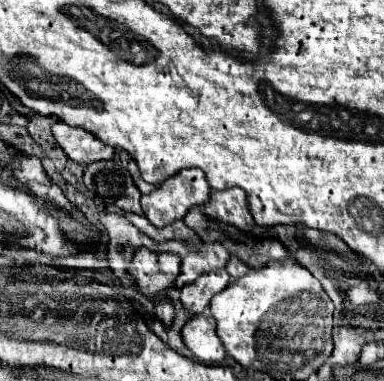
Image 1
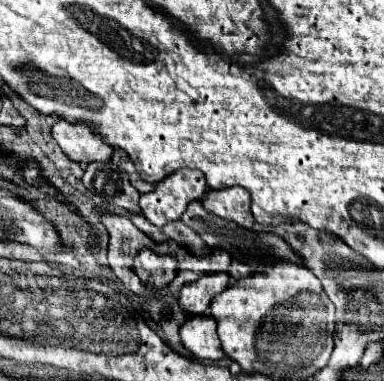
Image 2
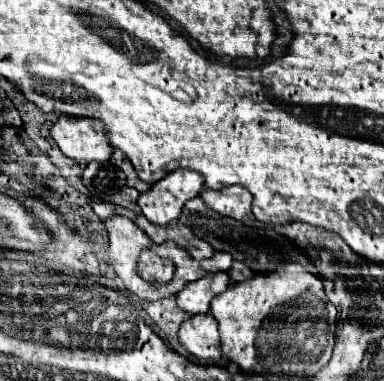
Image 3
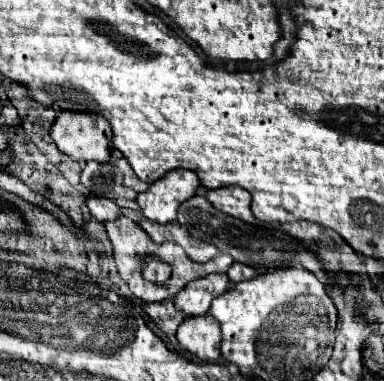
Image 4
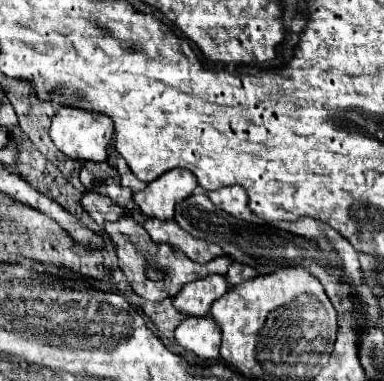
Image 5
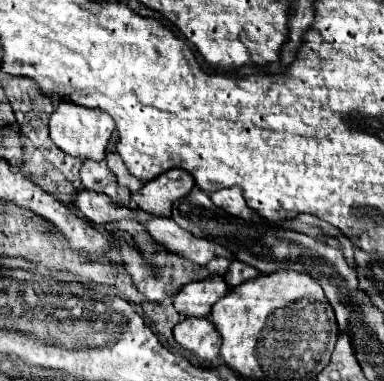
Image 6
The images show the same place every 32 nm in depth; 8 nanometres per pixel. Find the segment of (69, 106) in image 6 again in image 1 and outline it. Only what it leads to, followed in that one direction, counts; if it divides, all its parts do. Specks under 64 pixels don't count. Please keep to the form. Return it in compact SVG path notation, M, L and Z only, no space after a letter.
M58 120L56 124L52 124L52 132L60 148L76 164L92 164L92 162L114 158L116 150L108 144L102 144L92 132L84 128L74 128Z

